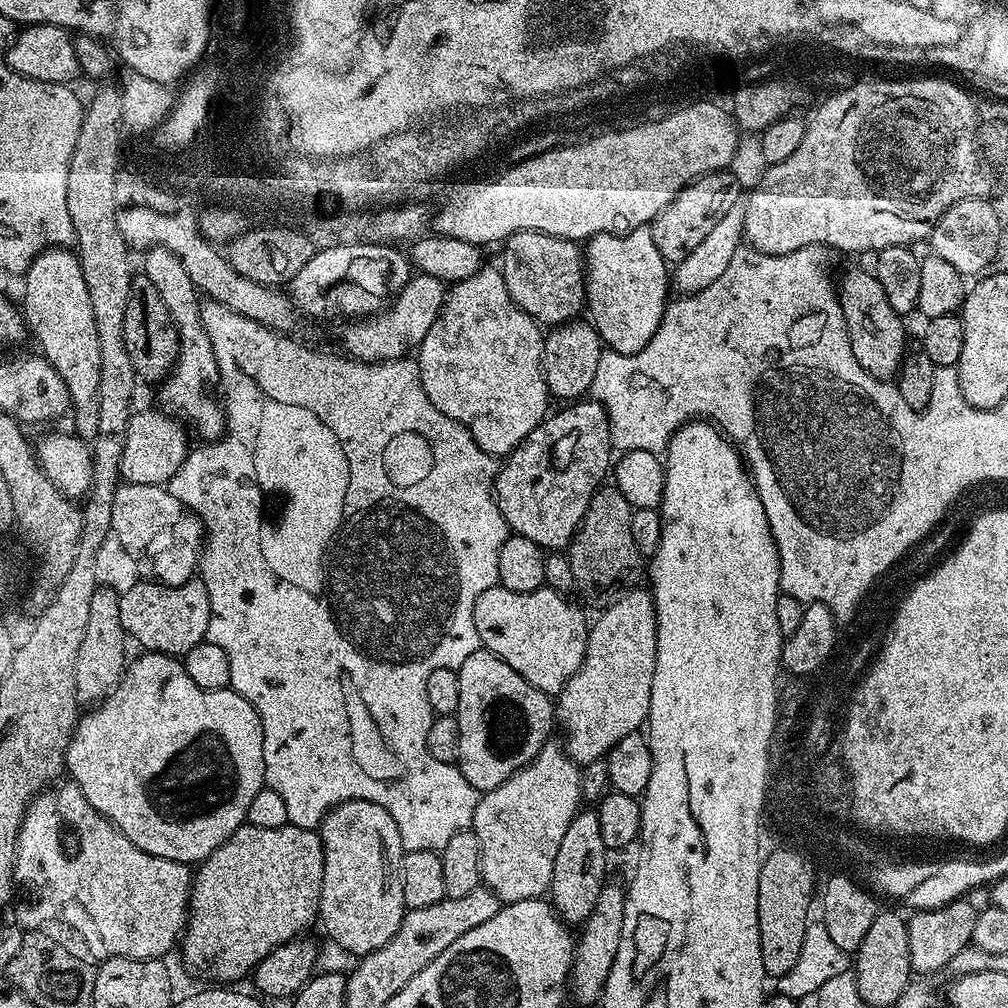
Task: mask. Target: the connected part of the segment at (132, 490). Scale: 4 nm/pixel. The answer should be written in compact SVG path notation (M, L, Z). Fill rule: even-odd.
M121 483L112 494L111 535L116 536L134 558L143 579L166 586L182 586L197 575L206 533L199 518L189 514L167 487Z

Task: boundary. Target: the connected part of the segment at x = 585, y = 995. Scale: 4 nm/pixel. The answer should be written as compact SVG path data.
M605 882L598 894L598 902L594 902L594 910L590 910L590 918L579 929L578 939L574 944L570 994L580 1004L595 1005L603 995L613 959L618 958L618 942L622 942L622 914L626 914L625 895L623 883Z

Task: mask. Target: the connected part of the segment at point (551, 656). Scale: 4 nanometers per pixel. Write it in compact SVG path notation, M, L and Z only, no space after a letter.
M497 586L478 594L478 602L474 602L474 630L478 630L483 651L502 658L530 686L559 694L582 666L590 627L589 617L584 617L585 609L568 599L565 593L547 586L533 592L515 592Z

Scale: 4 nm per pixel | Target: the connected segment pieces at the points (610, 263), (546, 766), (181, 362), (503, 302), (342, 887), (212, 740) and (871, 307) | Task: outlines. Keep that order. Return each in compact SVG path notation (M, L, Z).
M651 227L635 228L625 236L593 236L583 245L582 260L586 265L583 278L587 319L600 335L605 349L632 356L638 350L642 350L642 346L646 346L646 342L660 329L664 309L670 300L670 295L666 292L667 286L670 286L670 265L662 258L662 254L658 254Z
M544 743L542 750L531 760L531 762L522 770L518 770L506 782L502 782L502 786L498 786L494 790L483 793L478 802L478 806L474 810L474 818L472 819L471 831L476 833L478 838L478 846L480 847L480 878L483 887L492 889L495 896L504 904L513 904L519 900L534 900L543 897L545 893L551 889L552 875L554 874L554 858L558 854L558 846L562 846L562 838L566 835L566 826L570 826L570 822L576 816L577 812L582 808L582 768L581 765L573 762L568 753L564 751L559 743Z
M149 248L147 251L143 253L144 256L144 268L142 268L142 275L146 278L150 278L150 282L154 286L154 290L158 290L158 294L162 298L162 302L166 306L166 310L170 314L170 318L176 323L176 333L178 334L178 338L180 339L180 345L178 346L178 354L176 355L176 365L172 368L171 372L168 373L167 376L164 377L162 383L159 385L160 388L160 404L159 407L163 409L163 411L167 412L169 416L175 416L179 418L193 433L194 431L197 432L198 435L201 437L199 438L201 441L204 442L215 442L220 439L221 436L225 435L226 432L226 412L225 409L222 407L221 401L218 399L216 401L216 388L218 392L218 385L220 384L220 371L218 370L218 362L214 358L214 346L210 346L210 338L206 334L206 328L204 326L204 323L202 322L200 318L200 309L201 309L201 303L198 302L196 296L198 297L198 289L196 287L196 284L191 280L190 277L186 274L186 270L182 266L182 262L178 257L171 252L170 250L166 250L165 248Z
M481 266L473 276L459 280L447 289L444 305L434 326L430 326L430 334L422 338L414 356L420 368L422 390L446 418L454 418L454 422L468 428L474 442L478 442L487 456L507 457L550 412L550 397L542 370L544 337L541 325L517 308L510 298L504 273L499 267Z
M347 800L324 815L318 831L324 847L324 873L318 913L319 923L324 923L324 936L356 958L386 946L386 942L394 938L406 911L400 869L400 859L404 857L405 851L402 834L398 834L394 818L390 818L390 814L386 814L386 810L374 802Z
M150 651L140 655L144 656L138 657L133 664L131 661L127 665L116 688L99 701L98 706L85 711L88 713L85 716L83 713L77 719L76 729L72 731L72 740L68 744L68 753L64 755L66 772L67 775L72 775L69 776L71 783L78 785L82 794L86 794L86 802L90 802L90 806L94 806L94 810L98 810L98 814L105 816L123 836L130 838L130 842L134 842L138 850L158 858L170 858L174 862L196 866L201 860L214 854L214 850L218 850L218 846L222 846L226 838L230 838L230 834L234 834L234 830L238 830L247 821L250 801L253 800L254 794L258 794L258 790L266 787L262 754L264 741L262 722L252 703L232 691L231 687L207 692L202 690L202 686L194 686L190 674L186 674L183 663L177 657L168 656L165 652Z
M850 269L841 280L838 280L838 295L850 346L854 350L854 358L858 358L858 366L862 366L862 370L869 372L874 378L891 381L899 373L900 364L904 361L905 321L896 313L894 306L886 302L886 293L882 286L878 286L871 271Z

